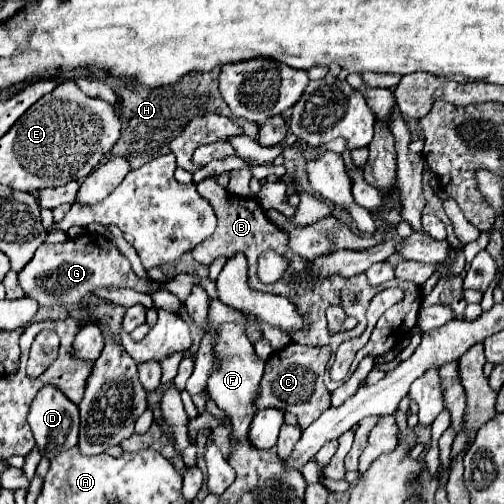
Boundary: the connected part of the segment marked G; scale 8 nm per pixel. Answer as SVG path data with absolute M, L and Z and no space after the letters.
M82 234L74 240L66 240L62 244L42 244L34 258L20 270L18 274L20 286L26 296L38 300L42 306L56 304L78 304L86 294L100 286L120 286L132 288L136 292L152 294L164 288L166 280L144 280L138 278L126 260L126 256L118 250L112 240L106 240L102 234Z

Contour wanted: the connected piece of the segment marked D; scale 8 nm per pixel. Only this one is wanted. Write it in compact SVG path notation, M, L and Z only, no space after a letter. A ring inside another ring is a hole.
M44 386L36 398L30 404L30 412L28 412L28 424L34 432L34 440L36 446L40 450L40 454L48 460L56 458L60 452L70 450L78 444L78 430L80 430L80 416L78 416L78 406L72 404L60 390L56 390L54 386Z

